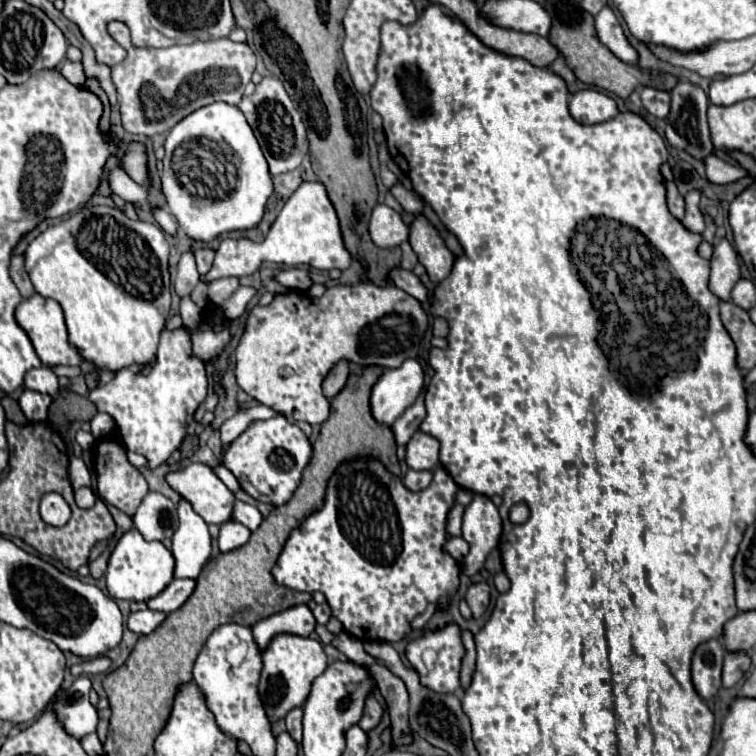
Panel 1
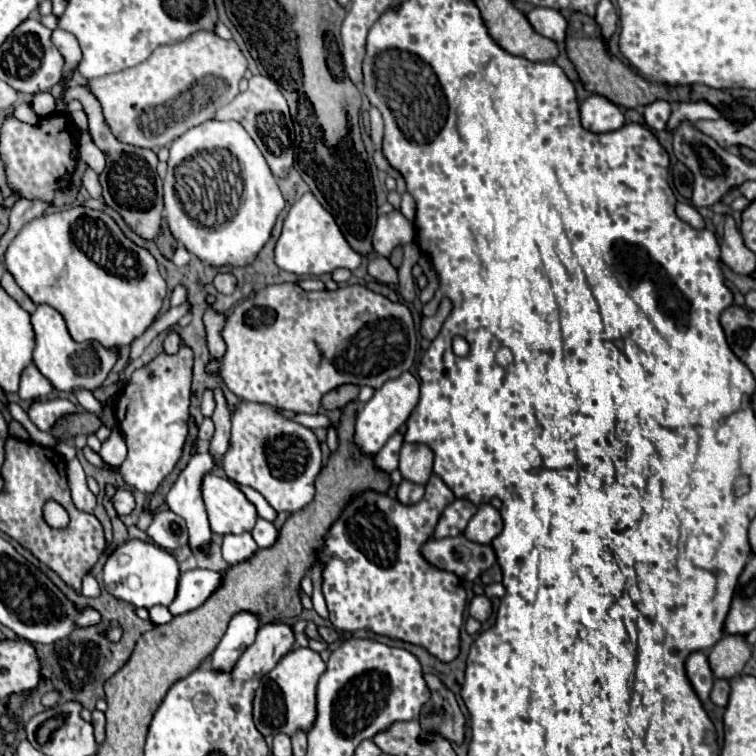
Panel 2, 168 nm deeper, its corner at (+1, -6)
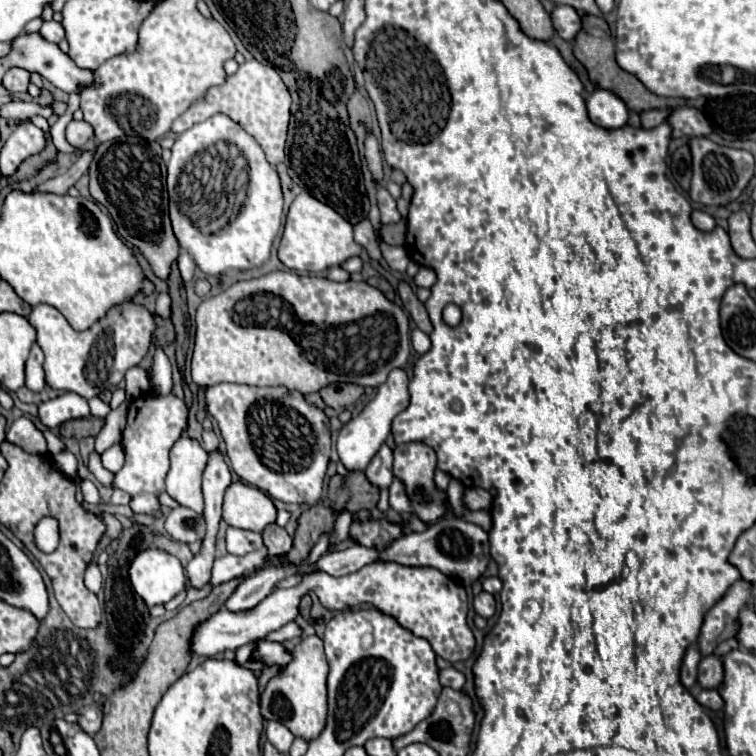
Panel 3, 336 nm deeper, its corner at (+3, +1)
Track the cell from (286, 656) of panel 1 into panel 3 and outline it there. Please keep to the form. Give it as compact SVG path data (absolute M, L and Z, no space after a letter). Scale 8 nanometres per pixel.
M312 635L304 637L298 645L294 645L292 661L282 667L276 677L272 677L266 689L260 695L260 713L266 721L280 721L286 725L296 737L312 741L326 725L326 675L328 663L324 657L322 641Z

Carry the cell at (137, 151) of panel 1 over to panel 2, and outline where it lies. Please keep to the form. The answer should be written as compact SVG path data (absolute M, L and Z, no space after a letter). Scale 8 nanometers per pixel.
M76 86L64 92L62 96L64 102L78 100L84 106L84 112L88 116L88 126L94 144L104 152L106 156L106 170L98 174L100 186L102 186L102 200L122 216L122 220L128 224L130 230L134 230L138 236L144 240L156 240L162 230L162 212L164 212L164 202L162 202L162 182L158 178L156 166L158 166L158 156L152 150L138 148L136 156L136 146L130 144L120 144L112 132L108 132L108 126L104 124L104 116L100 116L100 104L96 104L96 98L88 88Z

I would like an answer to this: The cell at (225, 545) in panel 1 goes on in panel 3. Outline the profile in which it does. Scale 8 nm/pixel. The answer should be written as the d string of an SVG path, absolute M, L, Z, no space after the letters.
M228 527L226 531L226 549L232 555L246 555L252 553L254 549L262 549L262 535L246 529L234 529Z

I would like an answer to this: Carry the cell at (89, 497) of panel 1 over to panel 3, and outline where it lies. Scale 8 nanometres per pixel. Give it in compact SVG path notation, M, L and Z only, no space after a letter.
M80 479L80 491L84 495L84 501L88 503L100 503L100 495L98 495L98 489L92 481L88 479Z

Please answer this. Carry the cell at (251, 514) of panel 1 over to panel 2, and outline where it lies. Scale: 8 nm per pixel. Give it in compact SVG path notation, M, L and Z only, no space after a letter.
M260 518L260 520L256 522L256 528L252 530L252 536L254 536L254 540L256 540L256 544L258 544L260 548L270 548L270 546L278 540L278 530L274 528L272 522Z

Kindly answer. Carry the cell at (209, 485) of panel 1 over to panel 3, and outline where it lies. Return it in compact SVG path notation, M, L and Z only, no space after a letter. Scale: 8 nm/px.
M236 481L230 485L230 489L226 489L222 519L230 527L262 533L268 523L276 521L276 507L258 487Z

